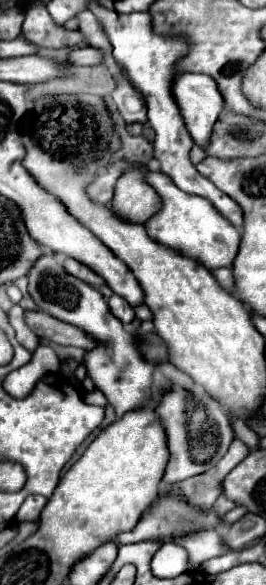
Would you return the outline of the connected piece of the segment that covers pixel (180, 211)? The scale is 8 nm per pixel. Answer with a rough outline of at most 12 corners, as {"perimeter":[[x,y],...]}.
{"perimeter":[[148,172],[162,210],[150,236],[210,270],[232,266],[242,232],[206,198]]}

